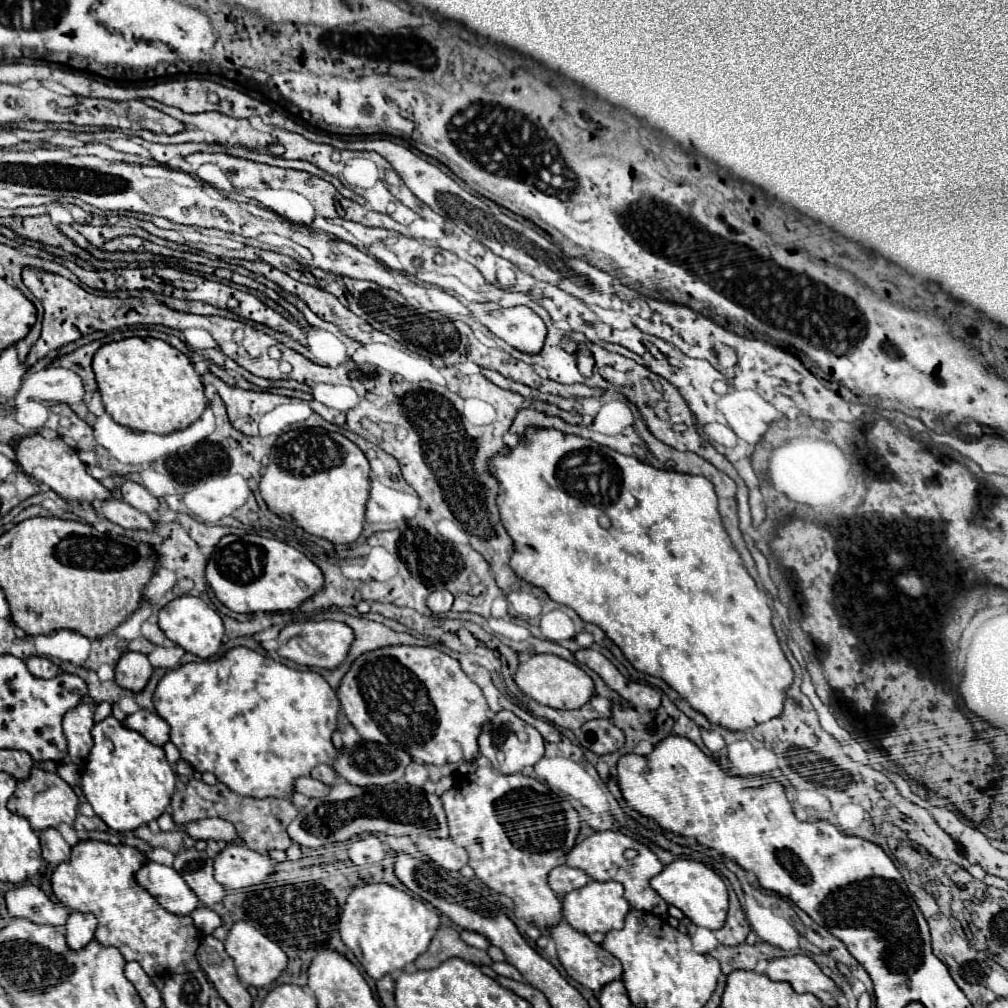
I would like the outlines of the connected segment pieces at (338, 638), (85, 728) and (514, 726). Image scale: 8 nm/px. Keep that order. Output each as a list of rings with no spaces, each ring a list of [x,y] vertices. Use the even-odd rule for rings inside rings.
[[[303,621],[303,623],[293,623],[293,625],[289,625],[281,631],[281,635],[277,637],[277,641],[279,641],[277,653],[285,659],[291,659],[291,661],[299,663],[299,665],[335,669],[345,659],[353,639],[355,639],[353,629],[347,627],[345,623],[337,623],[337,621]]]
[[[85,703],[71,709],[63,719],[63,731],[69,745],[69,761],[75,763],[79,769],[85,767],[87,755],[93,747],[93,709]]]
[[[499,711],[491,721],[487,721],[481,729],[479,735],[479,751],[481,755],[485,755],[491,765],[503,773],[503,775],[513,775],[513,773],[521,773],[525,767],[535,765],[543,753],[545,753],[545,745],[543,745],[543,737],[541,733],[527,725],[523,719],[519,719],[513,711]],[[499,751],[503,753],[503,761],[499,761]]]

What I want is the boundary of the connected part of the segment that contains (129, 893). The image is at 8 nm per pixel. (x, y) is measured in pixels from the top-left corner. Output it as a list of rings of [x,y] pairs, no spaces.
[[[79,841],[67,863],[59,863],[53,871],[51,885],[57,899],[73,911],[93,913],[99,921],[95,939],[103,945],[117,947],[125,961],[139,961],[149,977],[197,971],[195,951],[201,933],[189,915],[167,913],[143,887],[135,881],[135,871],[145,857],[127,845],[109,845],[101,841]]]

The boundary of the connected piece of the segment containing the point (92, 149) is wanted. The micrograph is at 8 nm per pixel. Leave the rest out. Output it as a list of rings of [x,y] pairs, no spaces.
[[[87,143],[81,147],[73,147],[71,149],[75,155],[95,155],[101,159],[109,159],[109,161],[127,161],[127,163],[145,163],[147,159],[139,157],[139,155],[131,155],[131,153],[121,153],[111,149],[105,143]]]

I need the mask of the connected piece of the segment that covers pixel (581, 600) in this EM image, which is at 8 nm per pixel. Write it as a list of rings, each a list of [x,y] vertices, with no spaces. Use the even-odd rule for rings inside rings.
[[[529,425],[525,433],[519,437],[519,443],[511,447],[507,453],[499,453],[489,459],[489,473],[499,481],[499,513],[503,527],[507,529],[509,537],[513,539],[513,553],[511,553],[511,569],[513,573],[535,585],[545,589],[545,593],[561,605],[571,607],[583,621],[599,625],[607,637],[623,651],[623,655],[631,661],[637,671],[661,677],[669,687],[673,687],[695,711],[703,713],[711,723],[719,723],[731,731],[743,731],[755,727],[763,721],[777,717],[783,711],[785,691],[793,681],[793,669],[785,659],[777,635],[771,625],[771,607],[769,597],[765,591],[759,591],[757,583],[751,579],[747,569],[743,567],[743,559],[733,547],[727,531],[723,529],[721,515],[717,511],[717,495],[713,483],[703,475],[679,473],[657,469],[647,463],[641,463],[637,457],[617,453],[609,447],[599,447],[591,439],[583,439],[577,435],[567,435],[559,429],[535,427]],[[607,515],[611,519],[611,527],[603,529],[599,525],[599,517]]]

